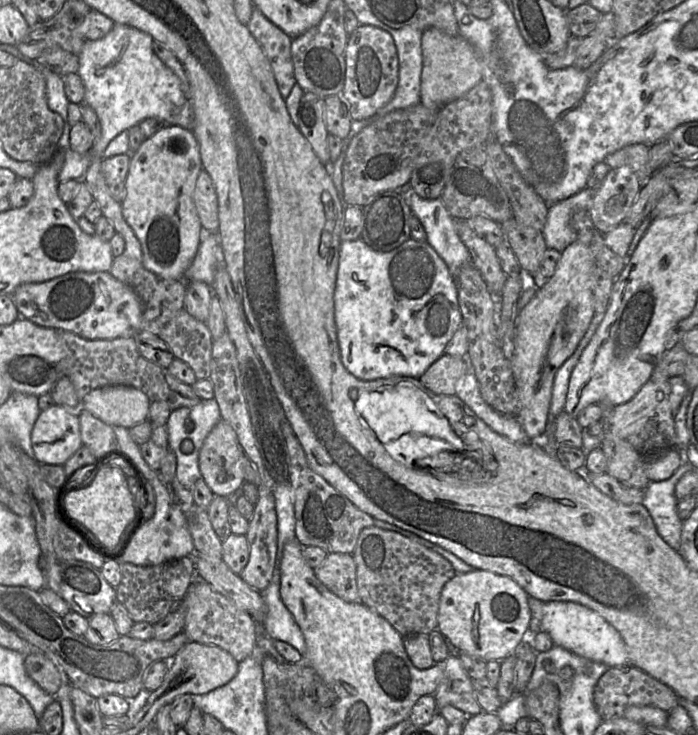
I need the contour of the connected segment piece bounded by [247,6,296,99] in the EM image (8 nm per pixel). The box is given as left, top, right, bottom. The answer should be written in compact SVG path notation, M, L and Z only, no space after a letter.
M255 6L247 28L268 58L279 92L286 99L296 84L291 55L292 38Z

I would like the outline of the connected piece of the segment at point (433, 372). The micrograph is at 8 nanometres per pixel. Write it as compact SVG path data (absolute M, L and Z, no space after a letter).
M443 354L418 378L430 392L454 395L457 381L470 370L466 357Z

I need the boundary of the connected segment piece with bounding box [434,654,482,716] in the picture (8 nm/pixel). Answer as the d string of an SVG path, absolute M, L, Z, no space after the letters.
M449 654L444 661L443 679L434 693L434 698L438 711L449 705L469 716L482 711L475 698L472 679L466 673L457 655Z

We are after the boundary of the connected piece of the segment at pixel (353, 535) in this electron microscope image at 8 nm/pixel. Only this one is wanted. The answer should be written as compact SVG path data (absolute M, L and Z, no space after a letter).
M295 434L286 437L285 442L290 460L289 483L295 496L295 537L297 542L302 547L320 547L328 554L352 554L361 531L374 526L374 518L358 509L348 498L311 469Z

